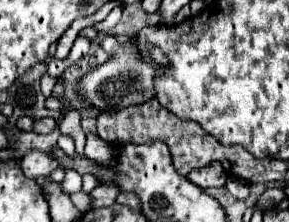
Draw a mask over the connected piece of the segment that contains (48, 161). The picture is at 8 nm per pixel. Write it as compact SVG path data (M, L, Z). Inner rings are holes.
M34 150L22 158L20 168L26 174L26 178L38 178L38 176L50 176L58 168L58 162L50 158L46 152Z

